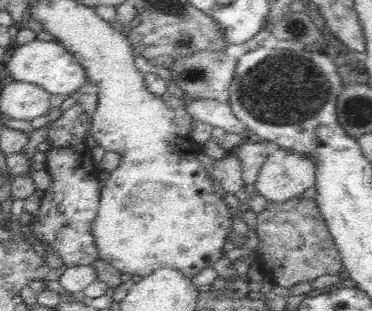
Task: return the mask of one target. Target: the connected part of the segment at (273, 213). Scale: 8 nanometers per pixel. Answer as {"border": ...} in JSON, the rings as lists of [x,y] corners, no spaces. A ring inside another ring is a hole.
{"border":[[[301,195],[283,203],[268,202],[266,208],[256,214],[256,219],[256,234],[259,240],[256,249],[258,268],[274,286],[289,288],[300,283],[312,282],[323,275],[339,276],[341,273],[343,267],[338,257],[336,243],[317,207],[315,198],[303,198]]]}

